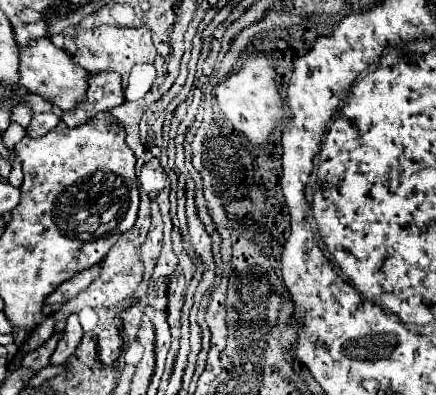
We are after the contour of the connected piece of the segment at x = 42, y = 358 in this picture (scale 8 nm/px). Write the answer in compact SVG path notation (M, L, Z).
M55 333L47 343L39 345L35 351L29 351L23 357L21 365L27 367L27 369L31 369L31 371L39 371L39 369L47 367L49 365L49 357L53 355L53 351L55 351L55 347L57 347L57 343L59 343L61 337L63 337L63 333Z

